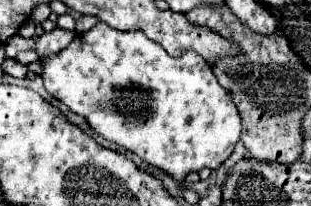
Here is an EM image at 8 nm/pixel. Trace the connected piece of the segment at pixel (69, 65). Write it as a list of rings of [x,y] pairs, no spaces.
[[[98,22],[92,30],[76,34],[62,52],[42,58],[42,64],[42,80],[50,96],[66,104],[74,114],[84,116],[100,136],[124,146],[152,166],[162,168],[176,180],[184,180],[188,172],[198,172],[200,168],[218,168],[230,158],[240,138],[242,126],[238,110],[228,92],[218,84],[210,64],[192,50],[170,56],[140,30],[120,32]]]

